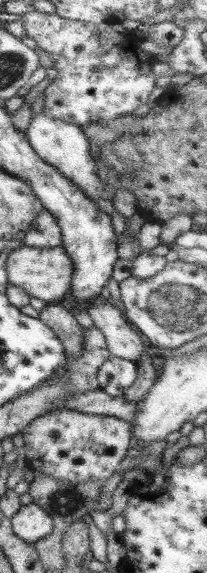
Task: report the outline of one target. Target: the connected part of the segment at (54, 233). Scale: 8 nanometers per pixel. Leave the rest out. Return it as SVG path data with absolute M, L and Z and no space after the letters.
M41 210L29 230L23 236L22 244L31 248L55 248L61 244L60 228L57 226L56 220L48 210Z

